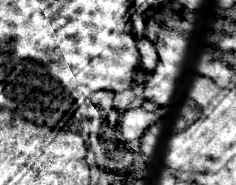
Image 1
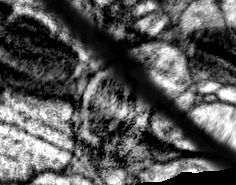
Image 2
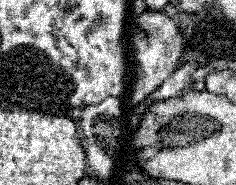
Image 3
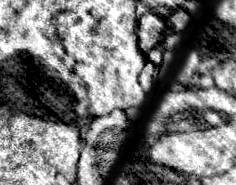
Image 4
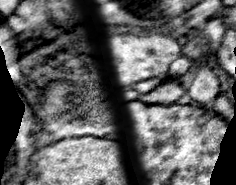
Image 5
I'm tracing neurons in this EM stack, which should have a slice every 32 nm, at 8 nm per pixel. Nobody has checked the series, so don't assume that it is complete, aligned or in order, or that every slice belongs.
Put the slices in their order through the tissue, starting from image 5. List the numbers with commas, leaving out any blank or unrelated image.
5, 4, 3, 2, 1

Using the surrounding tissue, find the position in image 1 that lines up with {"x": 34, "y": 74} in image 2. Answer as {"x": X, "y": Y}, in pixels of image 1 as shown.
{"x": 43, "y": 109}

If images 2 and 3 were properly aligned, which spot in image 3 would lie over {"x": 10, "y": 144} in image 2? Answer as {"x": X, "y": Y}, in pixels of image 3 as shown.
{"x": 8, "y": 160}

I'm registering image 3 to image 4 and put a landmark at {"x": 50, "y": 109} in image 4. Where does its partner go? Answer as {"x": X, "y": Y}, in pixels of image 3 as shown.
{"x": 49, "y": 103}

